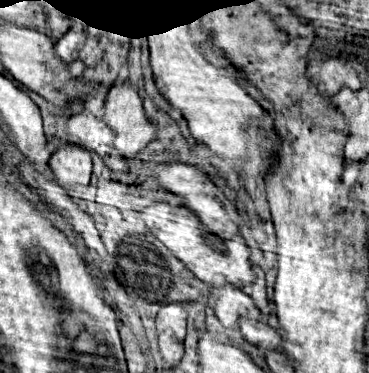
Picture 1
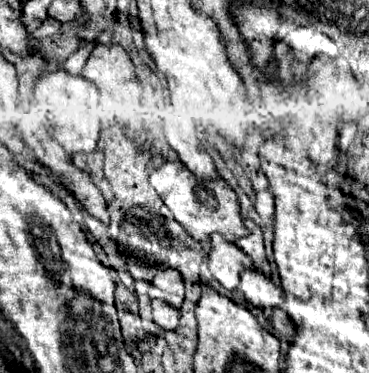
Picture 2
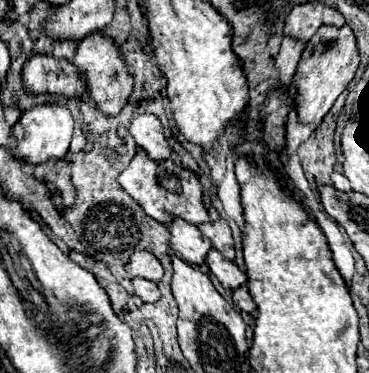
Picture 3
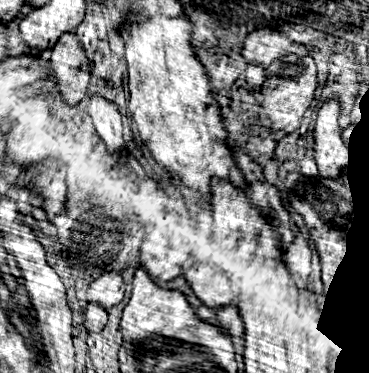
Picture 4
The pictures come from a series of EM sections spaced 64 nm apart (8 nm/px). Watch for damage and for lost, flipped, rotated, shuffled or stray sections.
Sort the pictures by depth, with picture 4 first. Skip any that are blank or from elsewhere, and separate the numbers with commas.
4, 3, 2, 1

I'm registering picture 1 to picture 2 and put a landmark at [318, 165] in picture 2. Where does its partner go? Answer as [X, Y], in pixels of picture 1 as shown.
[320, 212]

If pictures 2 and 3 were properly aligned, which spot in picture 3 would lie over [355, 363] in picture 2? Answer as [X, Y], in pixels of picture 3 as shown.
[331, 337]

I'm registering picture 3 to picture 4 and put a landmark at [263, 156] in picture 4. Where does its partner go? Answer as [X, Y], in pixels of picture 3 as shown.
[285, 154]

